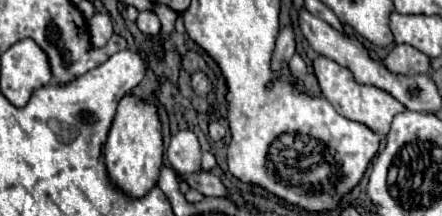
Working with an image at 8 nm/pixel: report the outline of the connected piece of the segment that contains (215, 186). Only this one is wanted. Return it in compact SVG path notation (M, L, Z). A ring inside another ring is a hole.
M199 171L199 173L193 173L193 175L187 175L183 177L193 189L197 189L199 193L203 195L209 195L209 197L227 197L229 195L229 189L221 183L221 179L213 173L207 173L207 171Z

